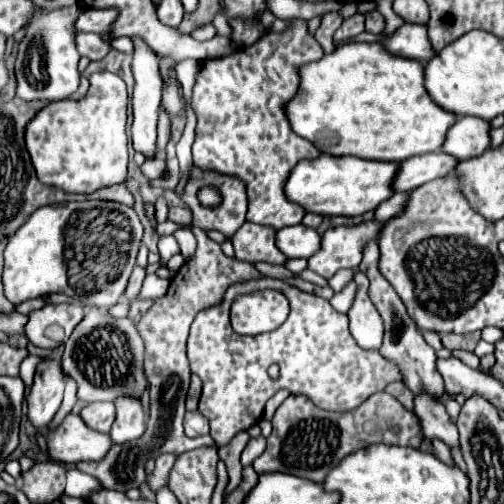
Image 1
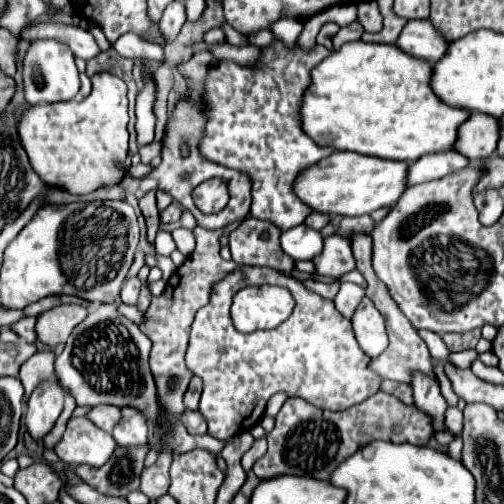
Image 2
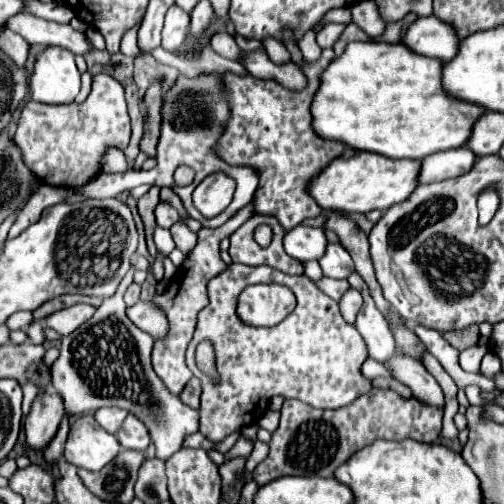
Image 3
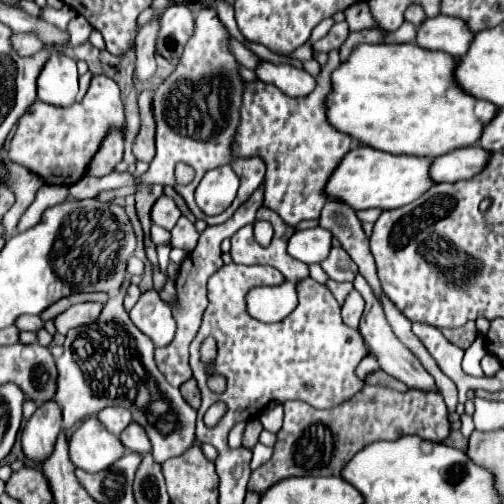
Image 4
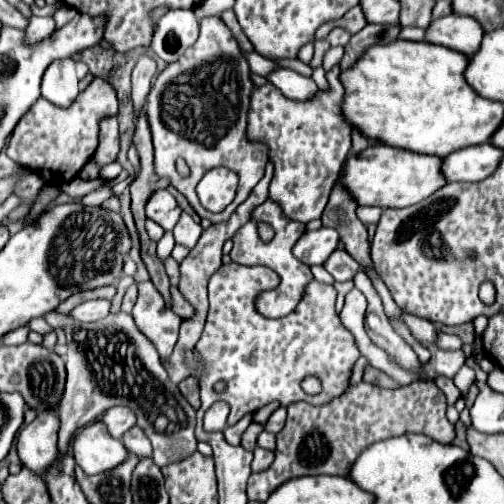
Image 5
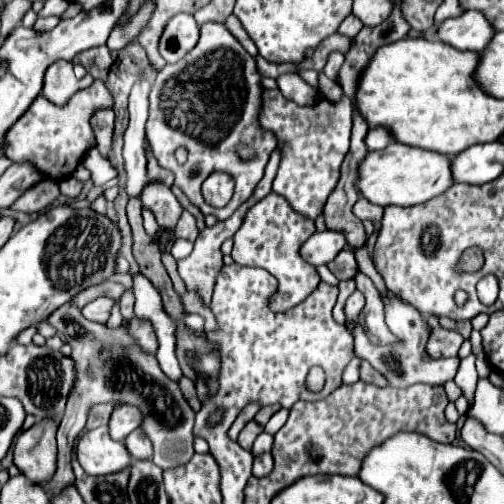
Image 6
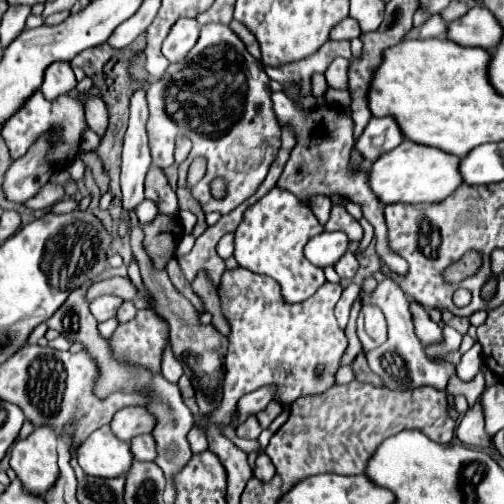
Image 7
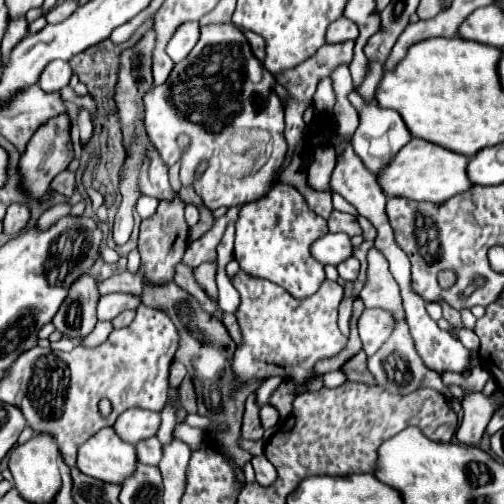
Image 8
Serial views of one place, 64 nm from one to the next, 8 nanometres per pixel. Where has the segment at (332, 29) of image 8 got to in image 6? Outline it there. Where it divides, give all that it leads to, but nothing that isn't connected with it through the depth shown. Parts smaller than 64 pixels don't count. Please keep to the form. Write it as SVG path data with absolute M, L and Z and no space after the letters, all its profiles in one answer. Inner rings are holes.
M348 14L344 20L342 20L342 24L340 24L340 28L338 28L338 32L340 34L344 34L344 36L350 36L350 38L354 38L360 30L362 30L362 20L360 18L356 18L354 14Z

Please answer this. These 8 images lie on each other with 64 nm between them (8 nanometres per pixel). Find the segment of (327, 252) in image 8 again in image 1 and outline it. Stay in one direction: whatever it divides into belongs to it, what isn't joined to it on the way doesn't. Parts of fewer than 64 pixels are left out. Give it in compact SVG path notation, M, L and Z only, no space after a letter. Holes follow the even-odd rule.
M294 224L276 232L276 246L286 258L310 258L320 248L320 236L314 228Z

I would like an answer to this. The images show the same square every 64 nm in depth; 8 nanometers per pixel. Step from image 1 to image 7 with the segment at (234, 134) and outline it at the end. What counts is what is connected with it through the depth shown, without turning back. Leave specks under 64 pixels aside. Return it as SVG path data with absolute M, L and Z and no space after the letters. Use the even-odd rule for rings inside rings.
M272 92L272 110L276 114L278 124L284 128L292 128L294 136L296 136L296 146L290 152L290 158L284 166L284 172L280 176L280 180L276 182L278 188L292 192L300 202L304 202L306 206L310 206L310 198L312 196L332 196L332 194L342 194L346 198L350 198L352 202L362 204L364 210L364 218L374 226L376 230L376 250L378 256L396 272L396 274L406 274L408 272L408 264L394 254L388 248L388 240L386 240L386 222L384 222L384 214L382 214L382 206L378 202L378 198L374 196L374 192L368 186L368 174L366 168L364 172L352 174L348 162L350 162L350 150L354 144L352 138L352 118L344 112L344 108L334 106L334 104L322 104L312 108L310 112L300 110L298 106L294 106L294 102L284 94L284 92Z

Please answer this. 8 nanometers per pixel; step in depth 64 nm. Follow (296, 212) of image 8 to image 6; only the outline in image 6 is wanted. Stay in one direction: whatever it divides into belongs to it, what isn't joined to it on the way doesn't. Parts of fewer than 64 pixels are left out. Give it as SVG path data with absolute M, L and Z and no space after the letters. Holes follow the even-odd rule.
M272 192L258 204L254 204L252 210L248 210L244 224L234 234L234 262L242 266L258 266L276 276L278 290L270 298L270 308L274 308L274 312L286 312L294 308L316 288L316 284L320 284L316 268L298 254L300 244L304 244L304 240L308 240L308 236L312 236L314 232L316 228L310 218L294 212L282 196Z

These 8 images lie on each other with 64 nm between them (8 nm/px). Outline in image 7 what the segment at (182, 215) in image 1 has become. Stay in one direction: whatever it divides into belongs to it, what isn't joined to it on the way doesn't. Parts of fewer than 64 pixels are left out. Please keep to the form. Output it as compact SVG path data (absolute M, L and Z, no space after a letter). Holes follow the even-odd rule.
M150 166L148 174L146 174L144 198L156 202L158 214L164 214L164 216L174 218L180 210L178 200L176 200L176 192L168 186L168 180L166 180L162 168L158 168L158 166Z

